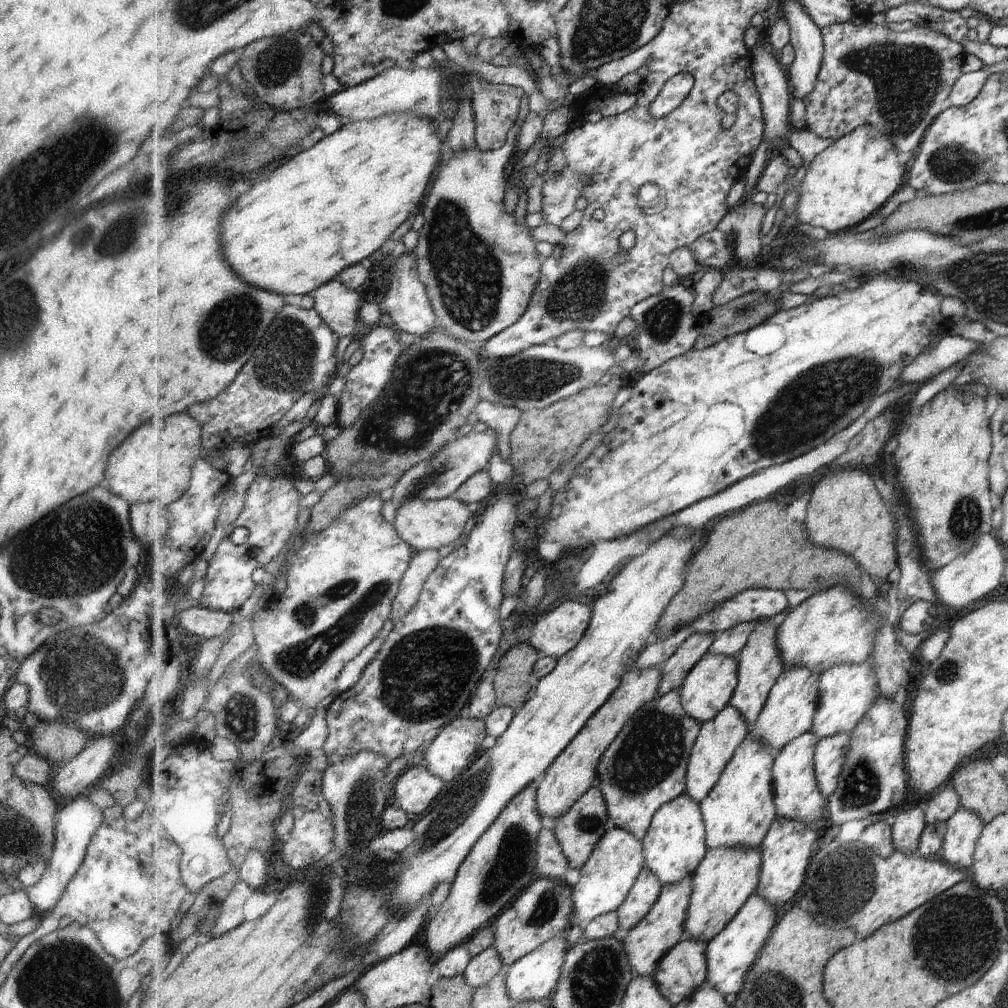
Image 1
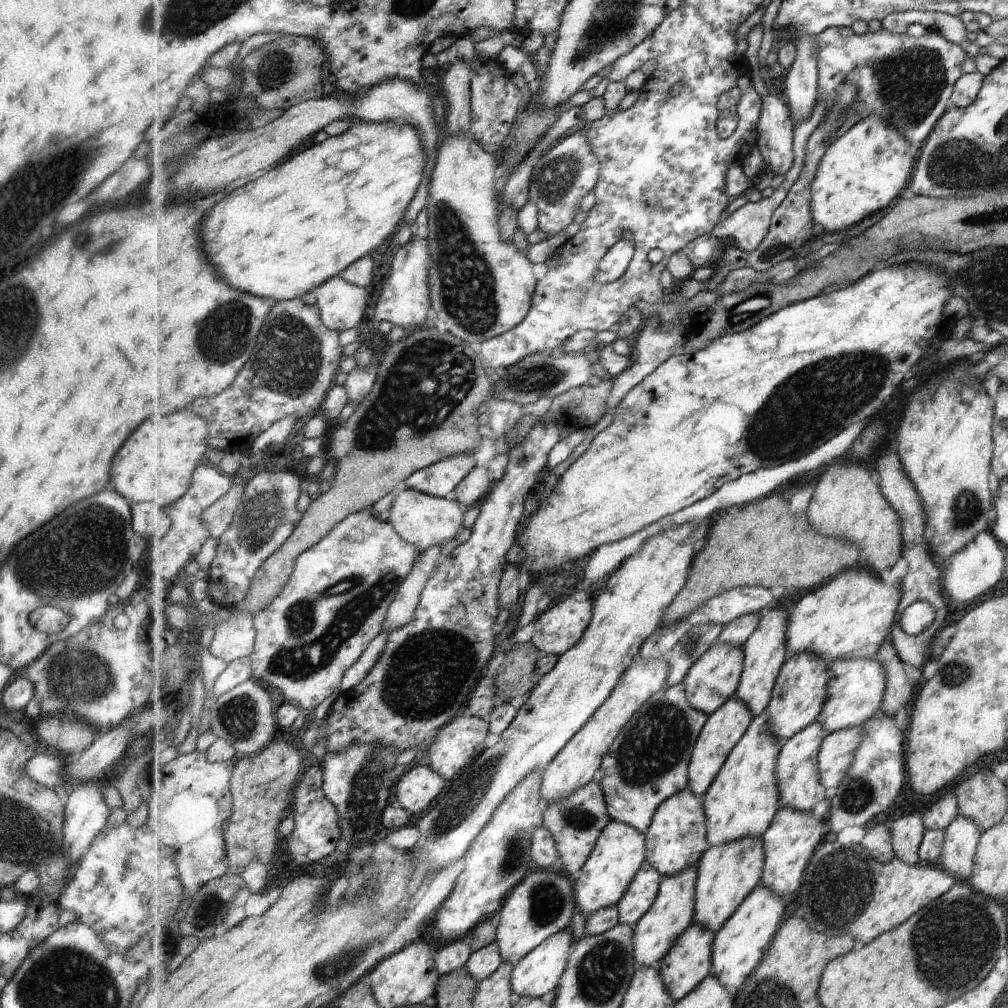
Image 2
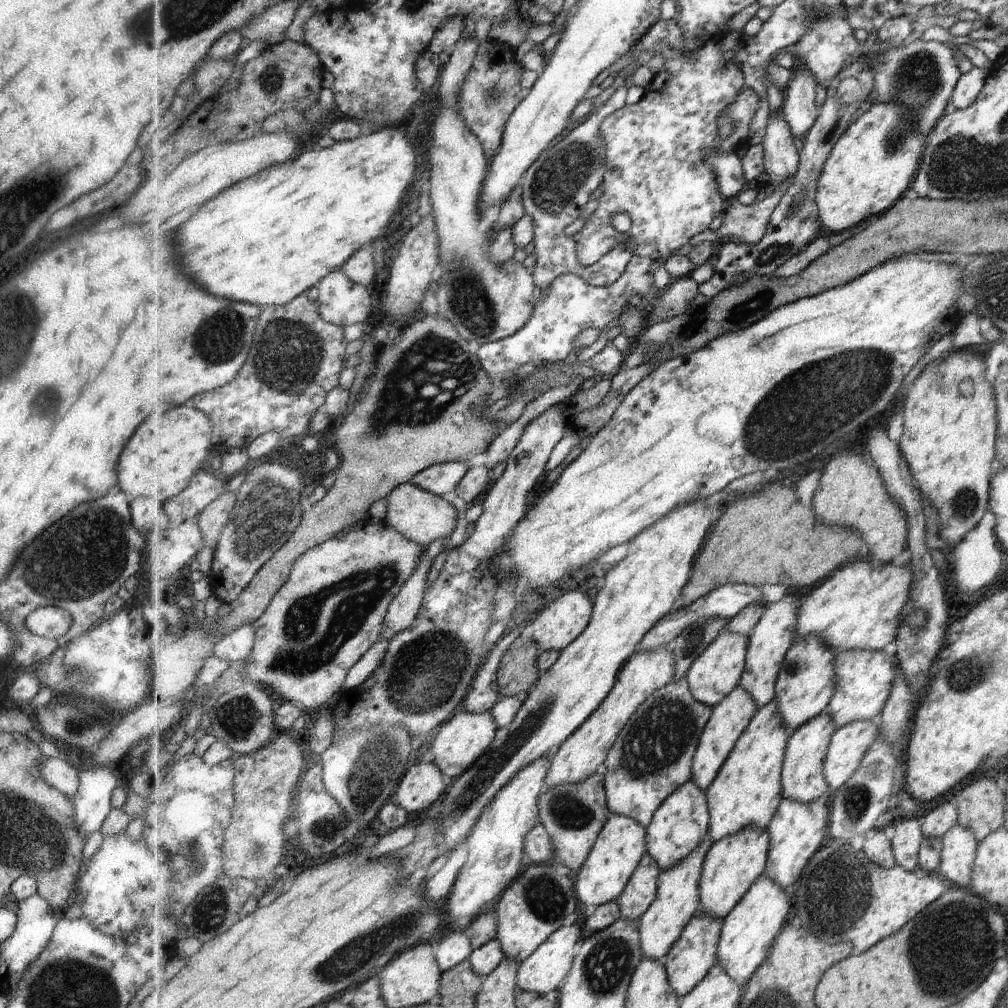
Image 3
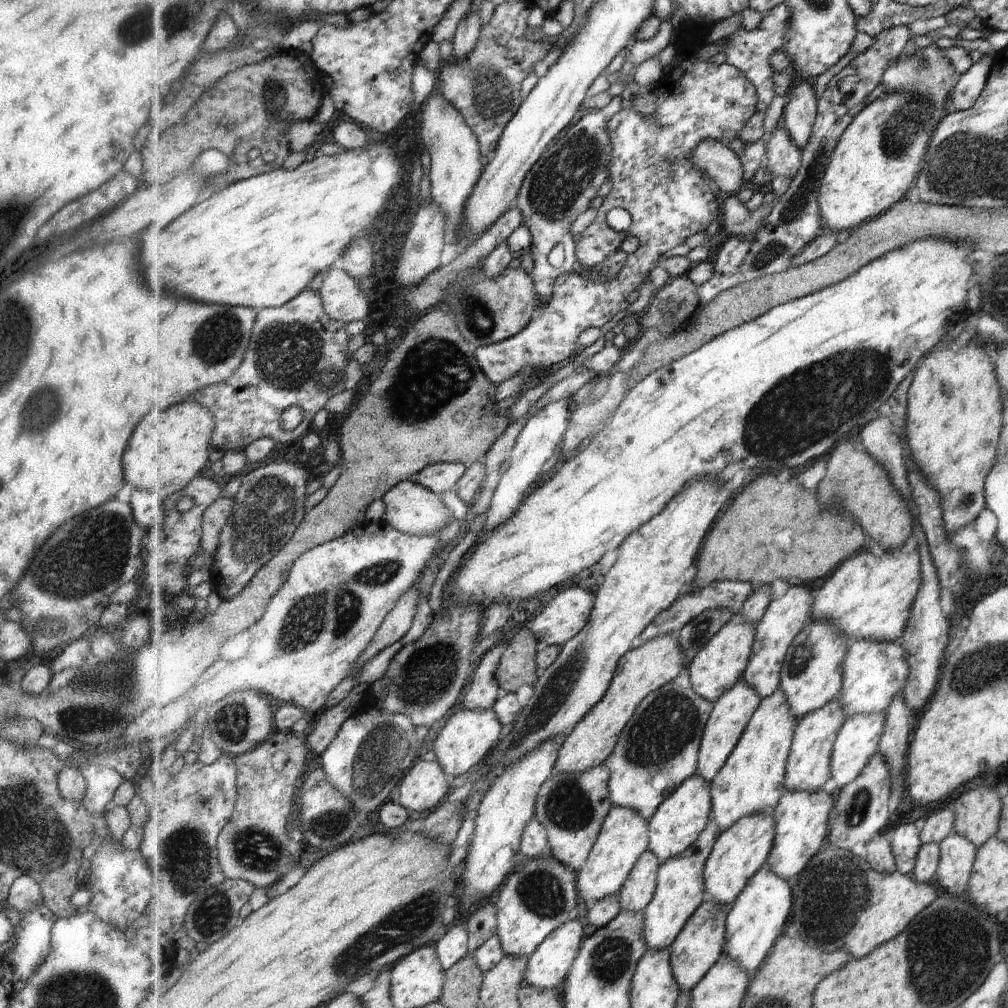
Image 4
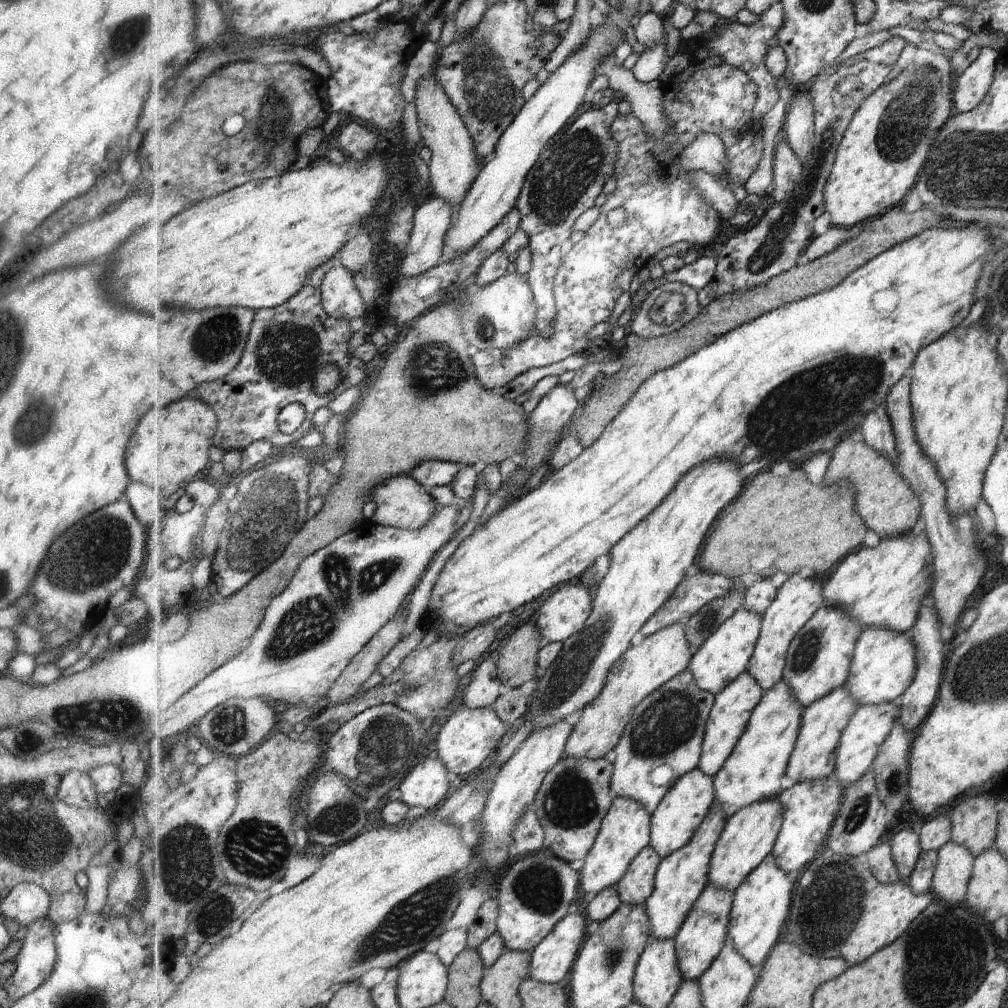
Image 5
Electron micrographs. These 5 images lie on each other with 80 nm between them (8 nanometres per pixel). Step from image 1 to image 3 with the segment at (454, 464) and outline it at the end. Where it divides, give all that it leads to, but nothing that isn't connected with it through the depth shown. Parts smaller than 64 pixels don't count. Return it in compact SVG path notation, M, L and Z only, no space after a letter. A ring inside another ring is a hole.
M464 461L435 464L419 472L411 483L431 494L443 496L443 494L455 491L467 472L470 472L470 468Z

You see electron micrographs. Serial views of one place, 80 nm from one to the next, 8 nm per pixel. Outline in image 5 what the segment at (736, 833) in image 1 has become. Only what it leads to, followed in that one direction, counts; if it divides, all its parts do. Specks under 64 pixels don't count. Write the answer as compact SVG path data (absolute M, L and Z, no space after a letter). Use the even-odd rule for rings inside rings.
M785 679L770 691L764 691L738 746L714 777L716 801L723 805L728 818L750 804L781 796L788 784L788 764L802 730L803 710L795 691Z

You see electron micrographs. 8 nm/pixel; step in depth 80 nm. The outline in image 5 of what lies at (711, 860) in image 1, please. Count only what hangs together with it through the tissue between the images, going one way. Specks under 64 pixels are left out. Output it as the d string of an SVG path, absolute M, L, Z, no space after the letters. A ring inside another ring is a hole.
M779 796L743 807L741 811L728 818L722 838L719 839L718 846L714 850L714 858L710 866L710 882L735 894L750 872L753 872L767 856L774 852L784 821L783 811Z

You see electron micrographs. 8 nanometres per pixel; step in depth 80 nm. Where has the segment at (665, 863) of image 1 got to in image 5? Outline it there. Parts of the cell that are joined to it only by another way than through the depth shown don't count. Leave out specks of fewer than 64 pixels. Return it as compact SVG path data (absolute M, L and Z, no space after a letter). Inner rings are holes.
M699 767L673 781L670 792L663 797L658 809L652 815L650 846L660 857L664 859L671 856L694 838L694 834L713 808L716 801L715 791L714 777L710 777Z

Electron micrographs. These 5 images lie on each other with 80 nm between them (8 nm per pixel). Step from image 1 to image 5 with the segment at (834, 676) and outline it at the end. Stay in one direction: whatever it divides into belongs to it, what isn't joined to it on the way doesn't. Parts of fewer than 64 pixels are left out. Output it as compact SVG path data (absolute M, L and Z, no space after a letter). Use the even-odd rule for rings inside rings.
M867 627L858 638L847 686L858 705L893 703L907 692L917 674L917 651L910 634L885 627Z

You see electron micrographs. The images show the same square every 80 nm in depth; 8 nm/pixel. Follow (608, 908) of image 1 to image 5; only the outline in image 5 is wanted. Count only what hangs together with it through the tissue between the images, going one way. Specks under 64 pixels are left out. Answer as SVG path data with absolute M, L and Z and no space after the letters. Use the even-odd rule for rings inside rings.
M613 794L613 797L614 802L606 818L603 819L596 843L583 865L580 866L586 897L617 886L626 872L630 870L630 864L634 862L634 858L645 847L650 846L652 814L638 800L617 794Z

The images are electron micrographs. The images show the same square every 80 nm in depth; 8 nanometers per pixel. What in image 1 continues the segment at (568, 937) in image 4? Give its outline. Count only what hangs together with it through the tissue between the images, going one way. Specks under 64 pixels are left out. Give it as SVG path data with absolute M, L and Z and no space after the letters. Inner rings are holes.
M567 933L557 935L555 938L549 939L539 948L524 956L517 963L509 966L505 976L507 983L507 992L515 1003L525 1001L539 1001L543 998L551 998L552 994L557 990L557 982L562 978L561 968L565 962L565 954L568 953Z

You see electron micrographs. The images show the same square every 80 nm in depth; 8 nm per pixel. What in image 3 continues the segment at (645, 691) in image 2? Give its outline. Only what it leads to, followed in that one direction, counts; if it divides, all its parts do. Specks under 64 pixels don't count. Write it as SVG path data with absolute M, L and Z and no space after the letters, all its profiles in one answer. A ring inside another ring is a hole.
M666 647L655 648L655 652L637 651L619 672L618 682L610 696L599 706L598 711L583 724L563 746L555 752L551 769L546 779L545 789L555 790L567 784L579 784L603 769L609 750L619 739L619 734L630 723L639 708L646 703L651 694L674 682L675 658Z

